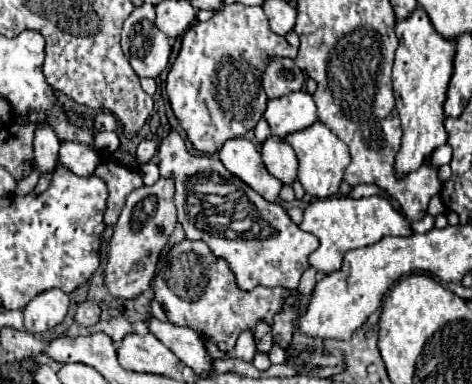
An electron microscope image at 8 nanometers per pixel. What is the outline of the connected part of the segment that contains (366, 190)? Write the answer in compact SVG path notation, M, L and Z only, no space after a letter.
M356 185L346 197L350 199L360 199L360 197L372 197L372 195L382 195L386 199L390 199L386 193L382 193L382 189L378 189L376 185Z

